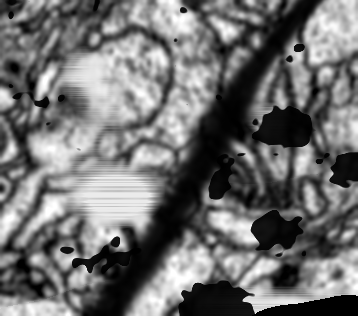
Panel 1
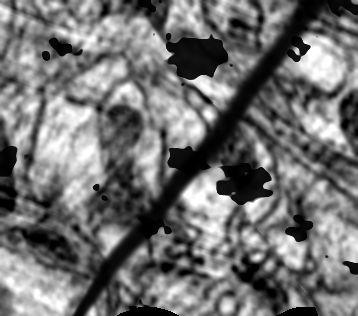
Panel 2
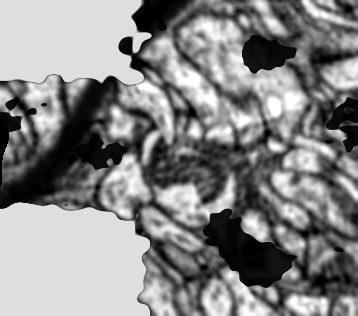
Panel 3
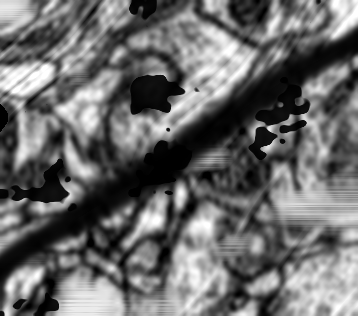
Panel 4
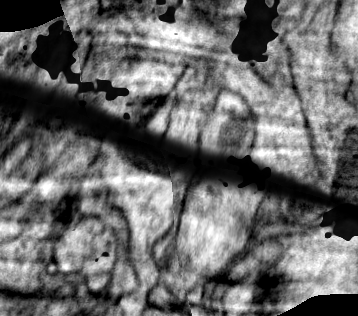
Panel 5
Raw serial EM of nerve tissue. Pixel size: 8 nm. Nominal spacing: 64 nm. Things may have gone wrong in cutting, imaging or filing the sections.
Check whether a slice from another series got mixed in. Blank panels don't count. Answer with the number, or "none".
none

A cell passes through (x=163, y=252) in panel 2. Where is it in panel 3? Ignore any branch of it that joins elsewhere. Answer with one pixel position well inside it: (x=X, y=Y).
(x=183, y=262)

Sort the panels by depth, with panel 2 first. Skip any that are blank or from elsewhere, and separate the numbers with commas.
2, 5, 4, 3, 1

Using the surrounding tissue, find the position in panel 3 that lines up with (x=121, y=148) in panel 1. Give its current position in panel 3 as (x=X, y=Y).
(x=245, y=132)

